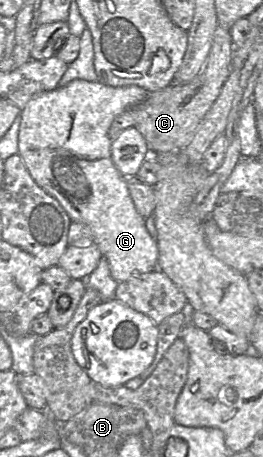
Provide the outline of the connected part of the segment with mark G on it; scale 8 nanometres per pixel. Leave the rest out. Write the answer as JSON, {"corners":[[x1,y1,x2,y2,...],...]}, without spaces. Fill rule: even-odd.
{"corners":[[74,80,64,87,35,95,21,111,18,155,36,184,59,202,71,221,90,227,94,244,108,261,111,277,117,283,158,269,157,241,148,233,145,219,135,208,126,179,112,161,112,141,108,135,114,118,142,102,148,93,137,85,113,87,99,81]]}

